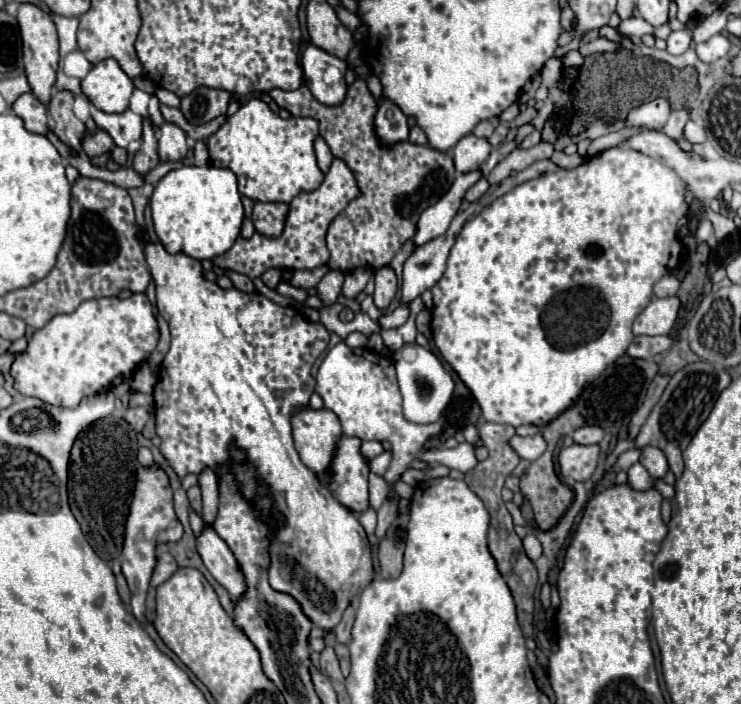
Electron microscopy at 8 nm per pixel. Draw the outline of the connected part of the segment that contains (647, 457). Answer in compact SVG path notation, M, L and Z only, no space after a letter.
M645 447L641 451L641 465L649 471L649 475L653 479L661 479L665 477L665 473L669 471L669 463L667 463L667 457L661 449L657 447Z

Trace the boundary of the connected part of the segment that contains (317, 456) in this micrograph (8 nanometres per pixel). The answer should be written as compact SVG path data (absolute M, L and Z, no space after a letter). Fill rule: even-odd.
M299 409L291 417L293 441L301 461L321 479L327 477L335 443L341 437L341 423L329 409Z

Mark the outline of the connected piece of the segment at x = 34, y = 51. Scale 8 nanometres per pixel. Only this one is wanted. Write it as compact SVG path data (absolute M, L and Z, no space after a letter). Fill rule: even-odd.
M33 3L19 5L17 21L19 21L19 29L21 29L21 39L23 39L23 63L25 63L29 85L33 87L33 95L45 103L53 89L53 79L55 79L57 63L59 63L59 43L57 43L55 23L49 17L49 13L45 13L43 9L39 9Z

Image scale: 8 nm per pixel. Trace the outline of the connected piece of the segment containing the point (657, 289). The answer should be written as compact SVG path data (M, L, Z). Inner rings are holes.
M665 275L663 279L659 279L653 285L653 295L655 297L669 297L669 295L675 295L677 289L679 289L679 281L673 275Z

